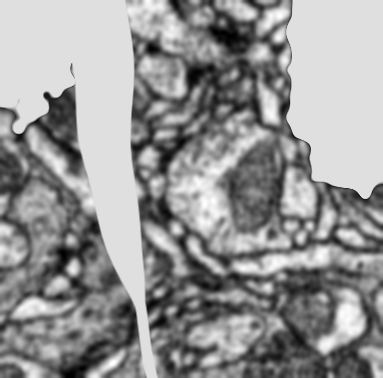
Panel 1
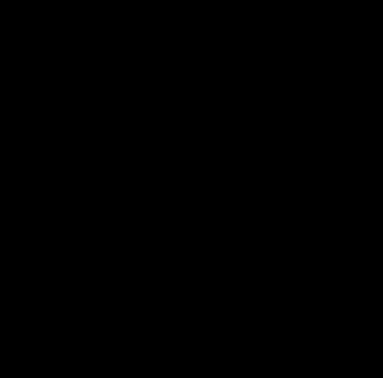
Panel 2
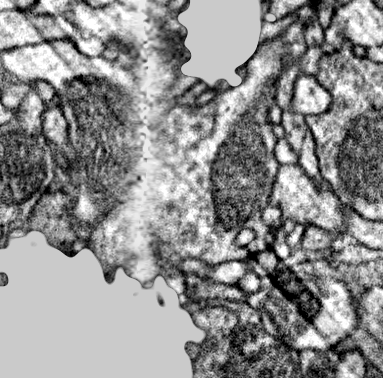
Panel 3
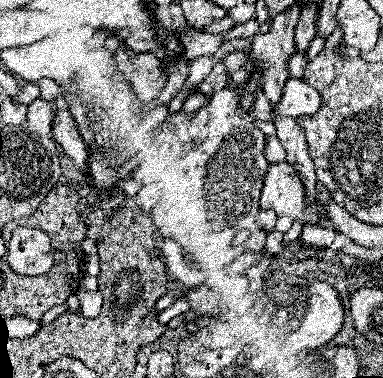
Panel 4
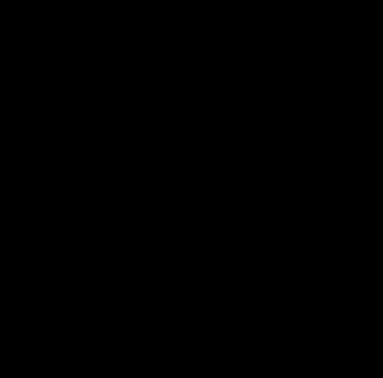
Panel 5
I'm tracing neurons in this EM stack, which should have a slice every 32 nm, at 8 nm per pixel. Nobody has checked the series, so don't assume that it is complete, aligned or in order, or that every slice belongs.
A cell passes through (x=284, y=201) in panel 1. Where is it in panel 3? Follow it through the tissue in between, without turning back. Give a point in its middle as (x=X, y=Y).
(x=301, y=200)

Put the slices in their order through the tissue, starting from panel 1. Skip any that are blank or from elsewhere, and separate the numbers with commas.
1, 4, 3

